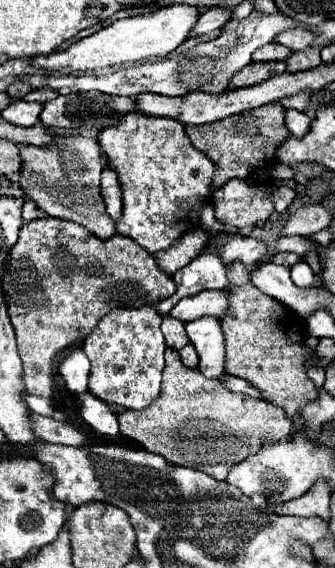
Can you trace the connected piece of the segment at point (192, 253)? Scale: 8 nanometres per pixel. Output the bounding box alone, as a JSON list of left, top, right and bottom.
[154,228,208,276]

